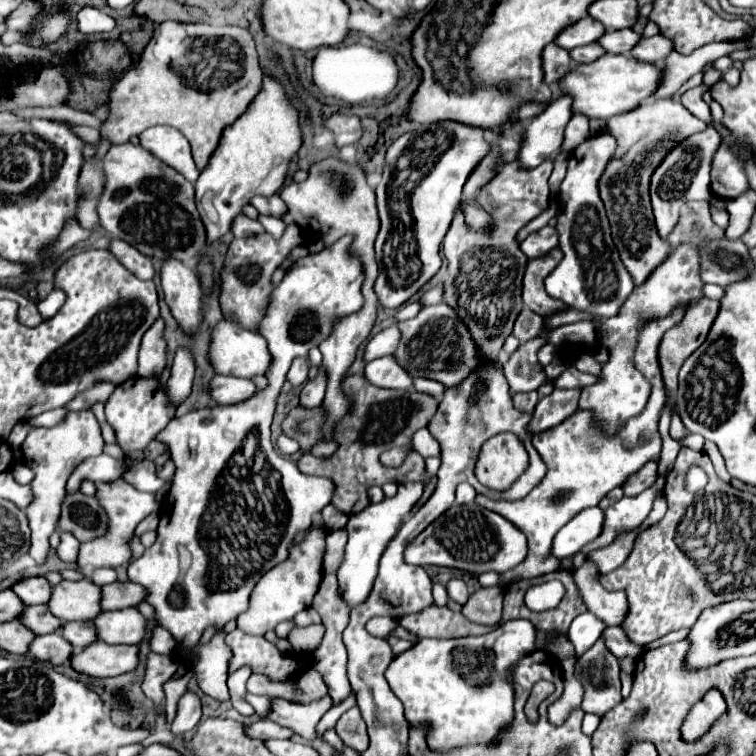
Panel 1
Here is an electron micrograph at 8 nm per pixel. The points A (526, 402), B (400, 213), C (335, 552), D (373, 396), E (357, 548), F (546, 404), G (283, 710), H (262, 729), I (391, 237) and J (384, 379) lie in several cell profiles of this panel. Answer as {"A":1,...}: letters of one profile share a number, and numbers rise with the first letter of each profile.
{"A":1,"B":2,"C":3,"D":4,"E":5,"F":6,"G":7,"H":8,"I":2,"J":9}

